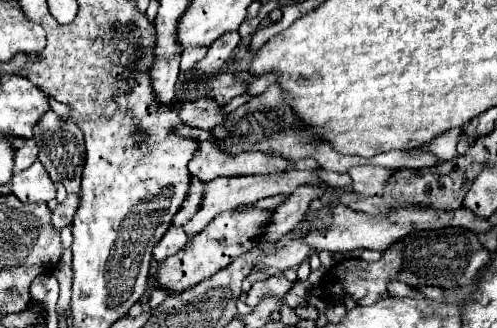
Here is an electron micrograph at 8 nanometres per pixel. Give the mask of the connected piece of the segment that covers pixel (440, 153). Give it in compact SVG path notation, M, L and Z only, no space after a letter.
M452 128L452 130L442 132L434 140L430 140L430 144L426 144L424 148L430 150L438 158L438 164L444 164L456 156L456 144L460 136L462 136L462 128Z

